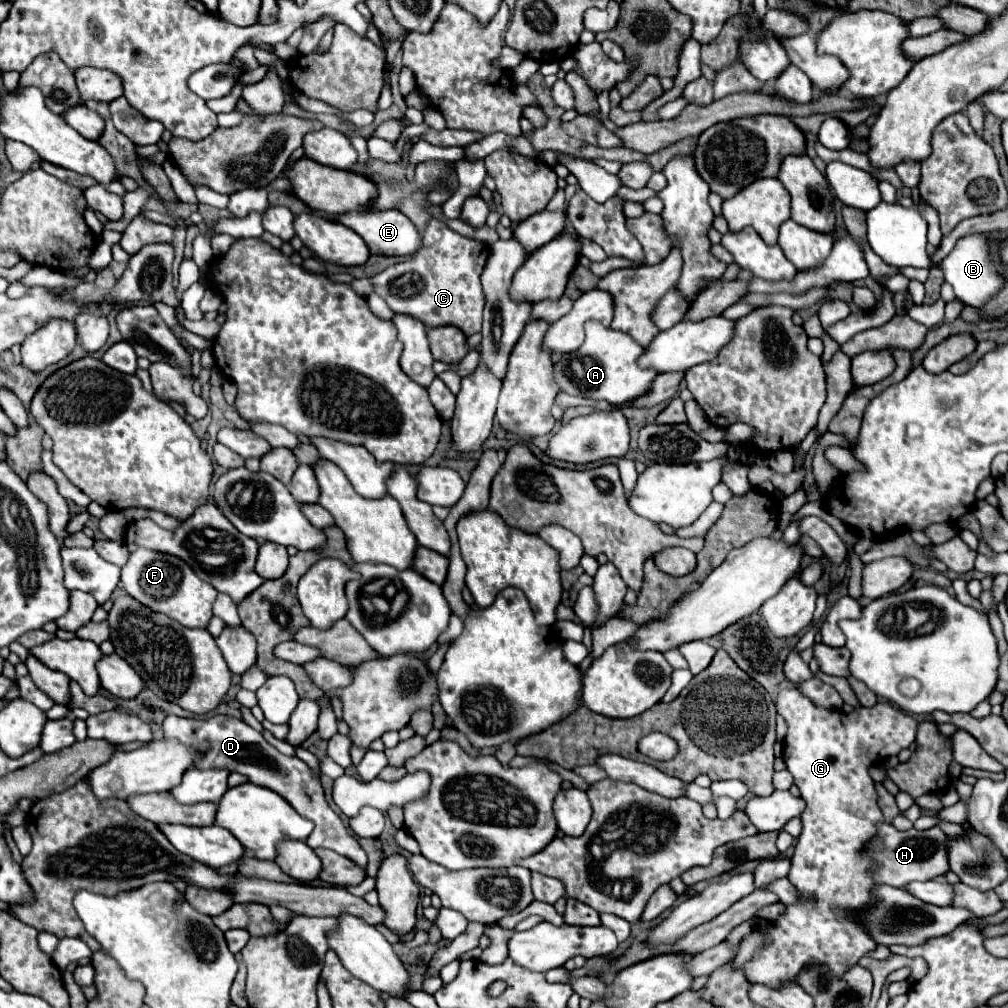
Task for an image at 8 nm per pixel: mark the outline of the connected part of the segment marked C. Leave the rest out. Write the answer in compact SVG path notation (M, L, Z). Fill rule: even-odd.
M433 218L423 232L423 250L373 276L373 292L377 292L393 312L419 318L427 330L437 326L457 326L471 336L481 330L485 296L479 276L487 256L489 248L485 244L465 238L453 232L445 222Z

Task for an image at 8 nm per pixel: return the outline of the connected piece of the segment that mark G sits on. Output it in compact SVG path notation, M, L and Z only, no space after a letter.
M795 686L779 693L776 710L789 724L783 740L783 760L801 790L801 798L807 802L801 814L803 832L797 840L787 878L803 896L813 900L787 906L783 916L763 928L769 932L771 944L745 964L745 976L767 986L795 980L799 968L807 962L827 964L841 976L841 972L877 946L851 914L839 910L861 910L871 902L871 888L877 886L869 876L871 860L859 854L875 836L875 824L883 822L867 768L909 748L917 728L913 716L889 702L841 714L839 710L823 710L811 704Z

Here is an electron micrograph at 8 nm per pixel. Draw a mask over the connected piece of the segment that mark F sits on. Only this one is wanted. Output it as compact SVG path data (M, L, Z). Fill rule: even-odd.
M137 548L129 554L129 560L121 566L121 584L129 596L153 608L153 612L165 612L173 620L185 624L187 628L207 628L213 616L211 604L217 598L217 590L205 584L193 568L177 556L163 554L149 548Z

